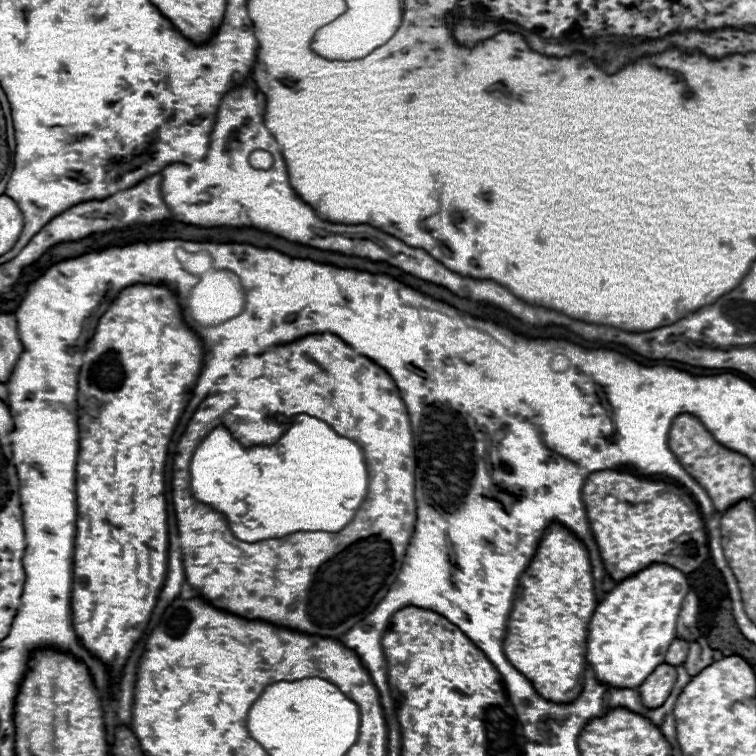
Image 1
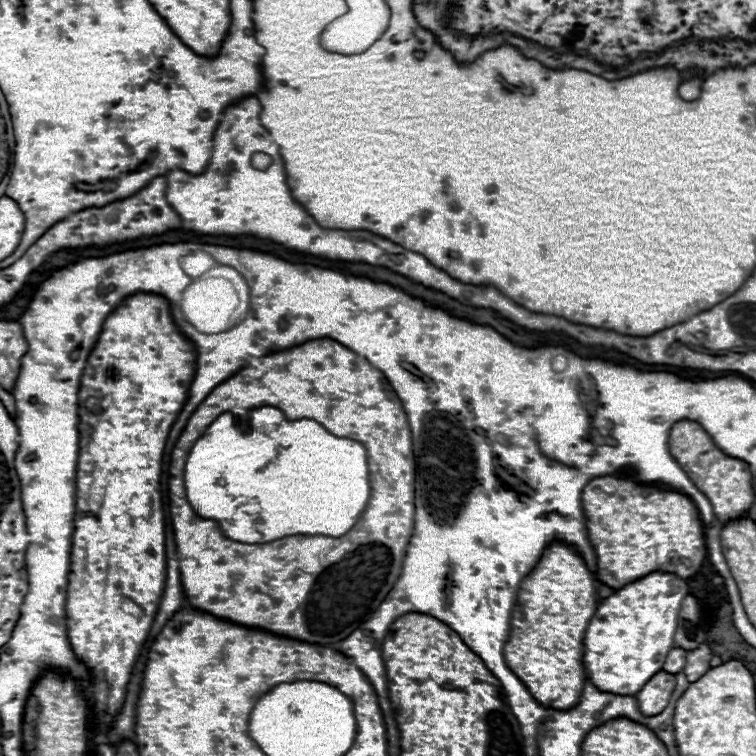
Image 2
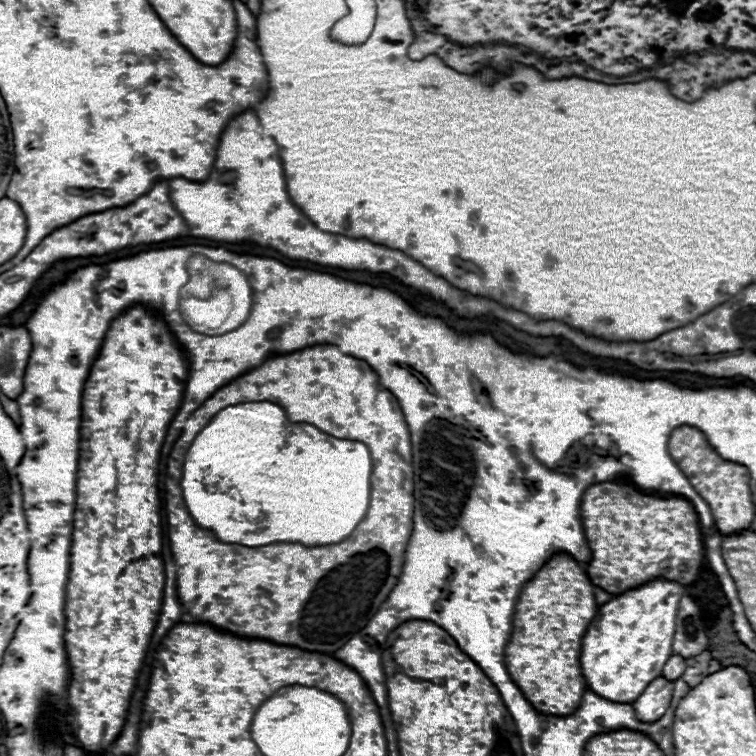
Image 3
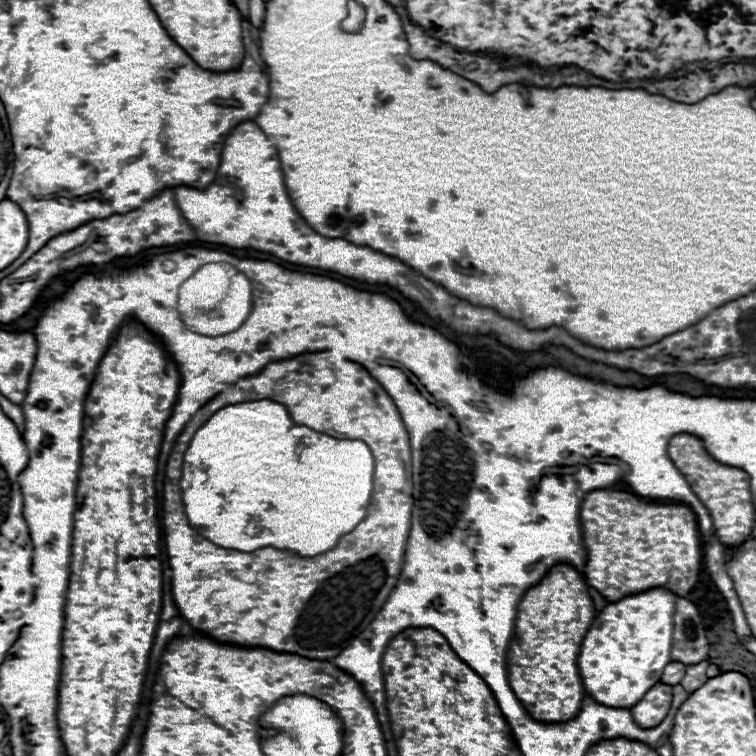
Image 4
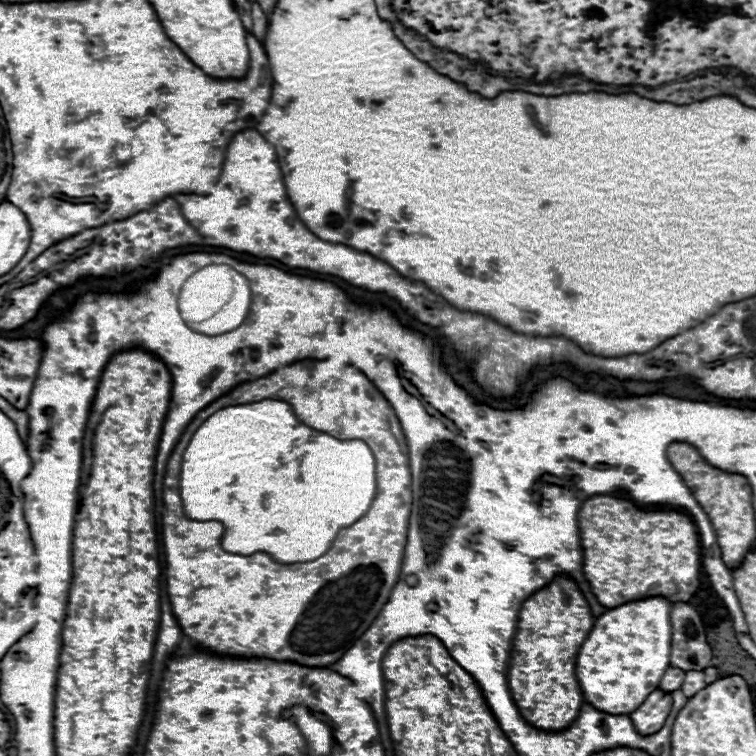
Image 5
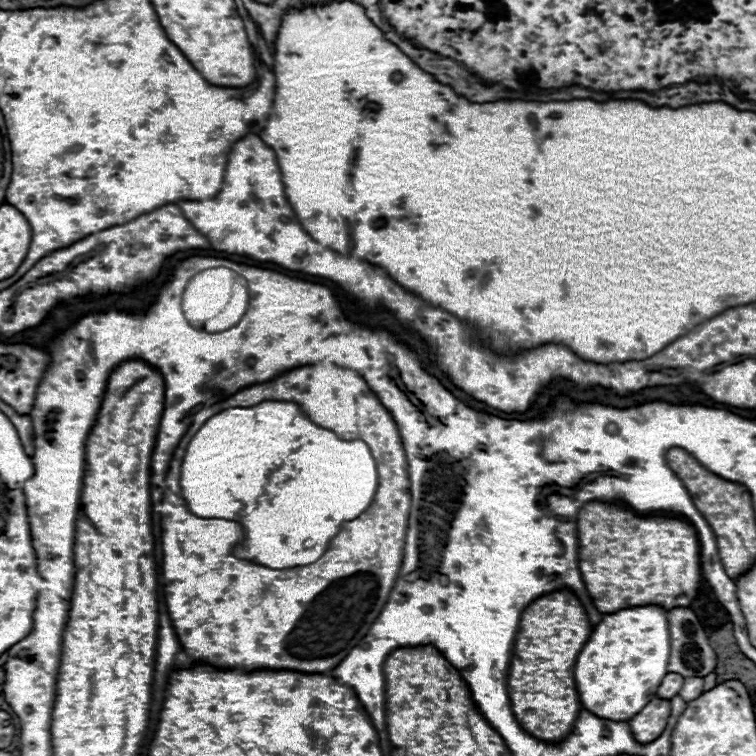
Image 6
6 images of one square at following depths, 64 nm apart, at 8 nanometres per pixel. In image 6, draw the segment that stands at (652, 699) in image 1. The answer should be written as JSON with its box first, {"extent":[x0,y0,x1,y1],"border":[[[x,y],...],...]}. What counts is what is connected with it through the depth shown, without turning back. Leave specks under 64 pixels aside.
{"extent":[630,696,670,742],"border":[[[654,696],[646,706],[640,716],[634,716],[630,720],[632,734],[638,742],[652,742],[656,740],[662,730],[666,728],[666,720],[670,716],[670,700],[658,700]]]}

